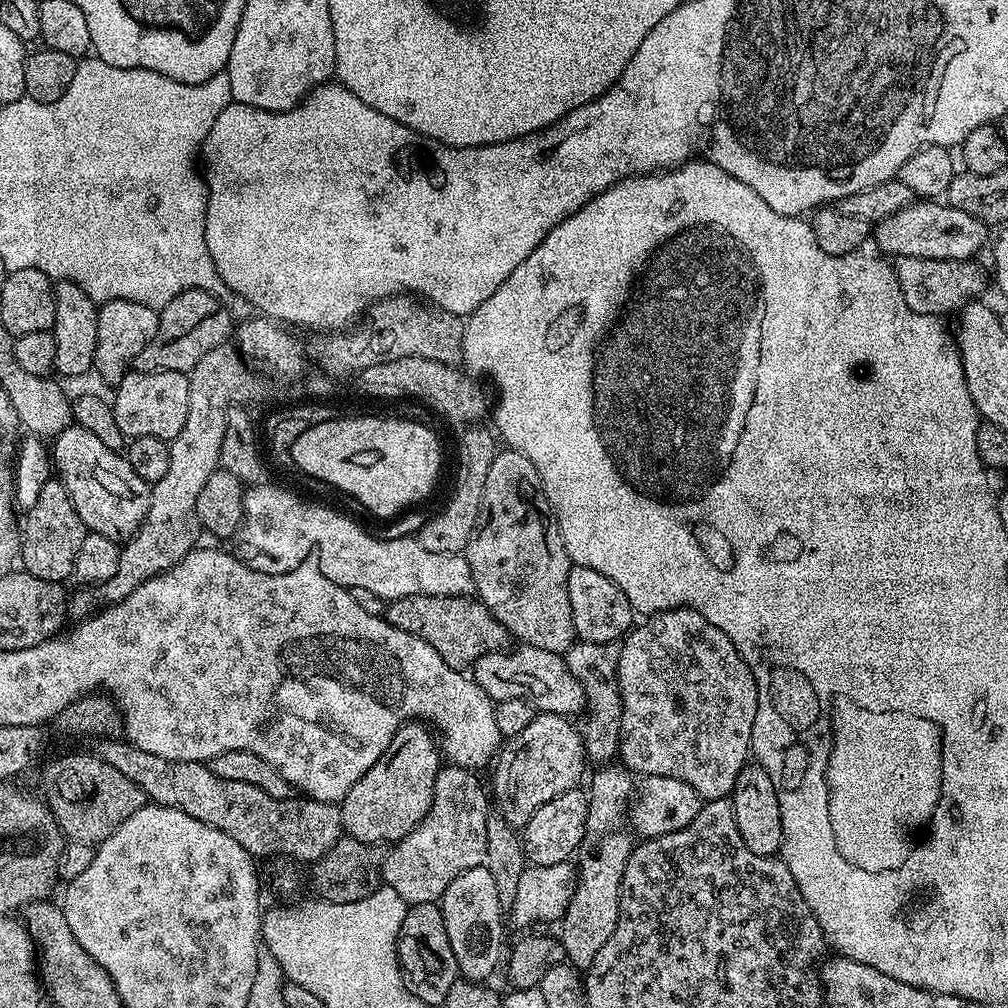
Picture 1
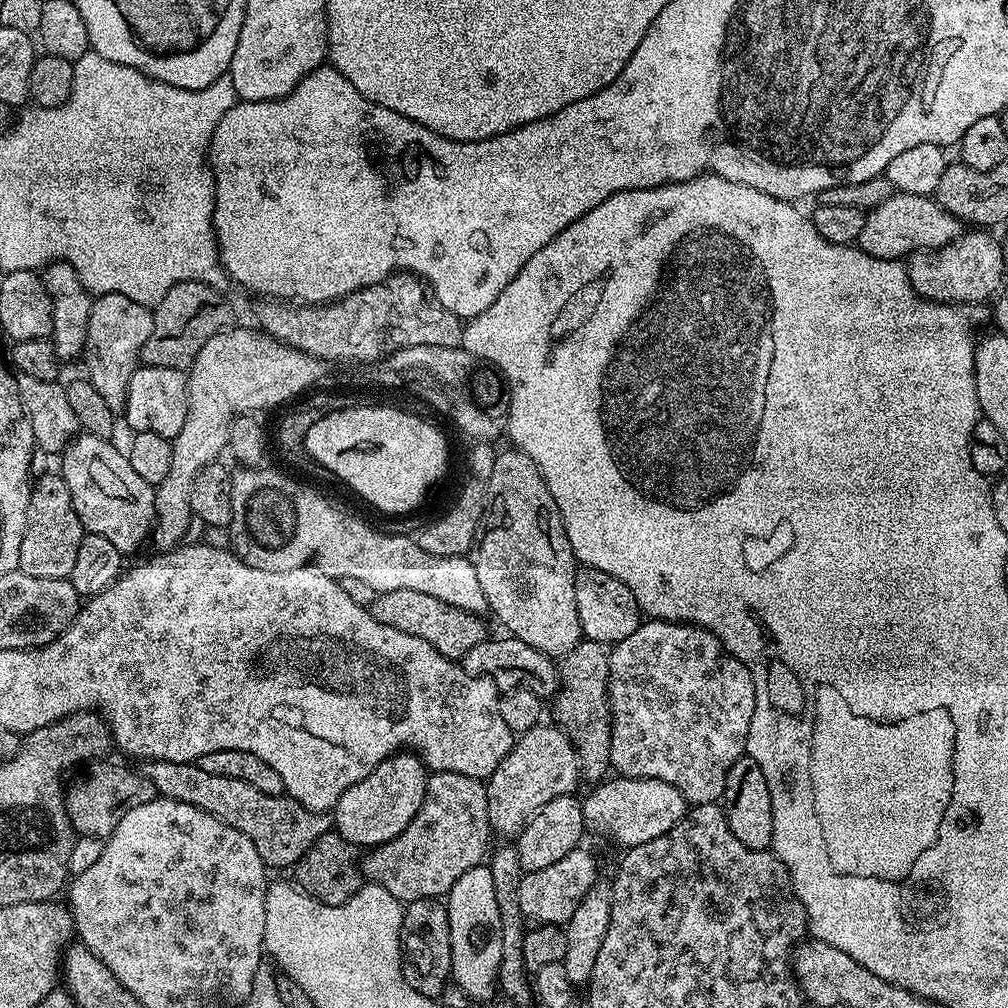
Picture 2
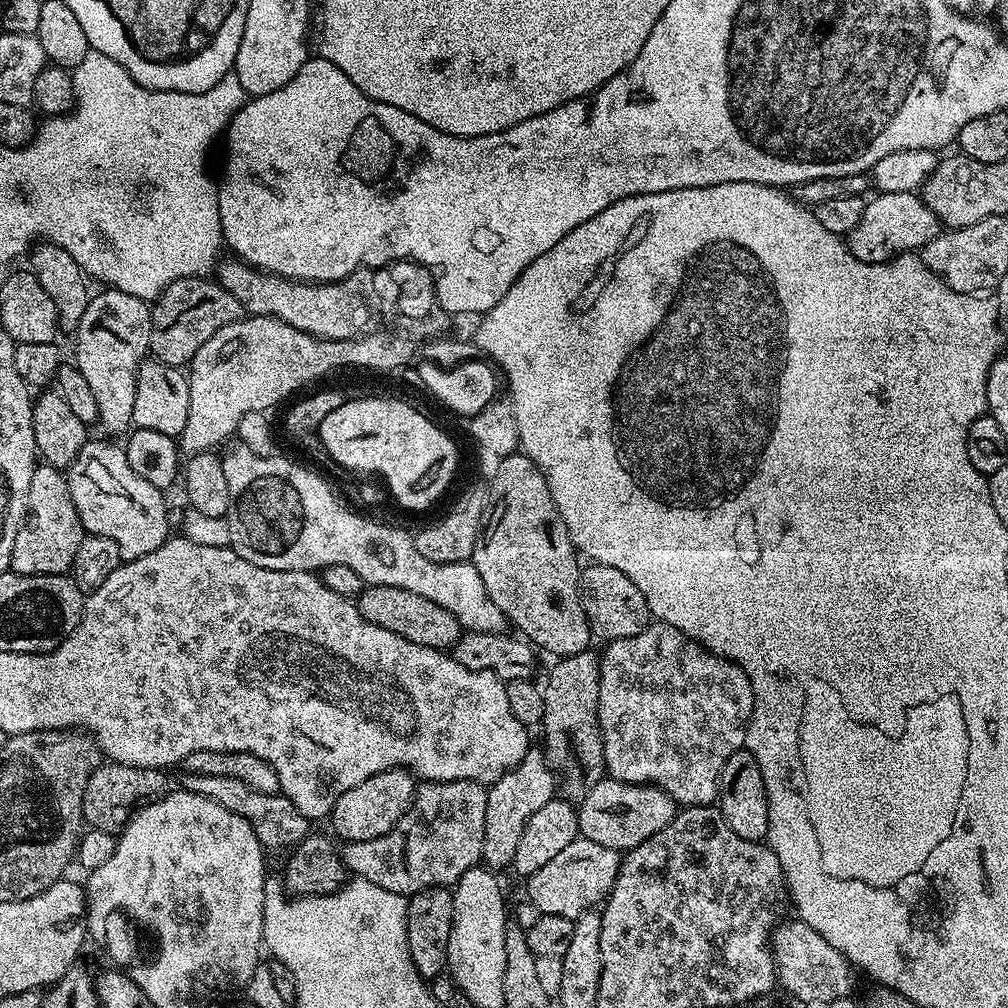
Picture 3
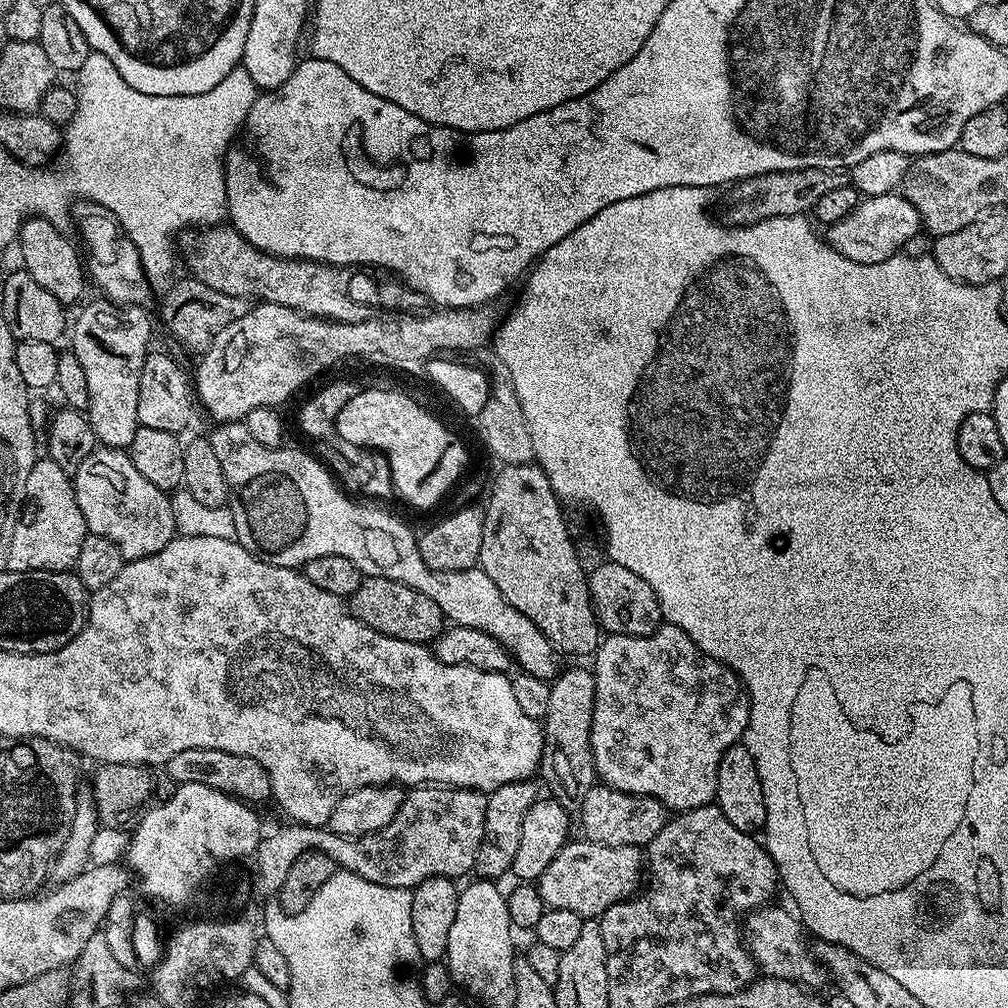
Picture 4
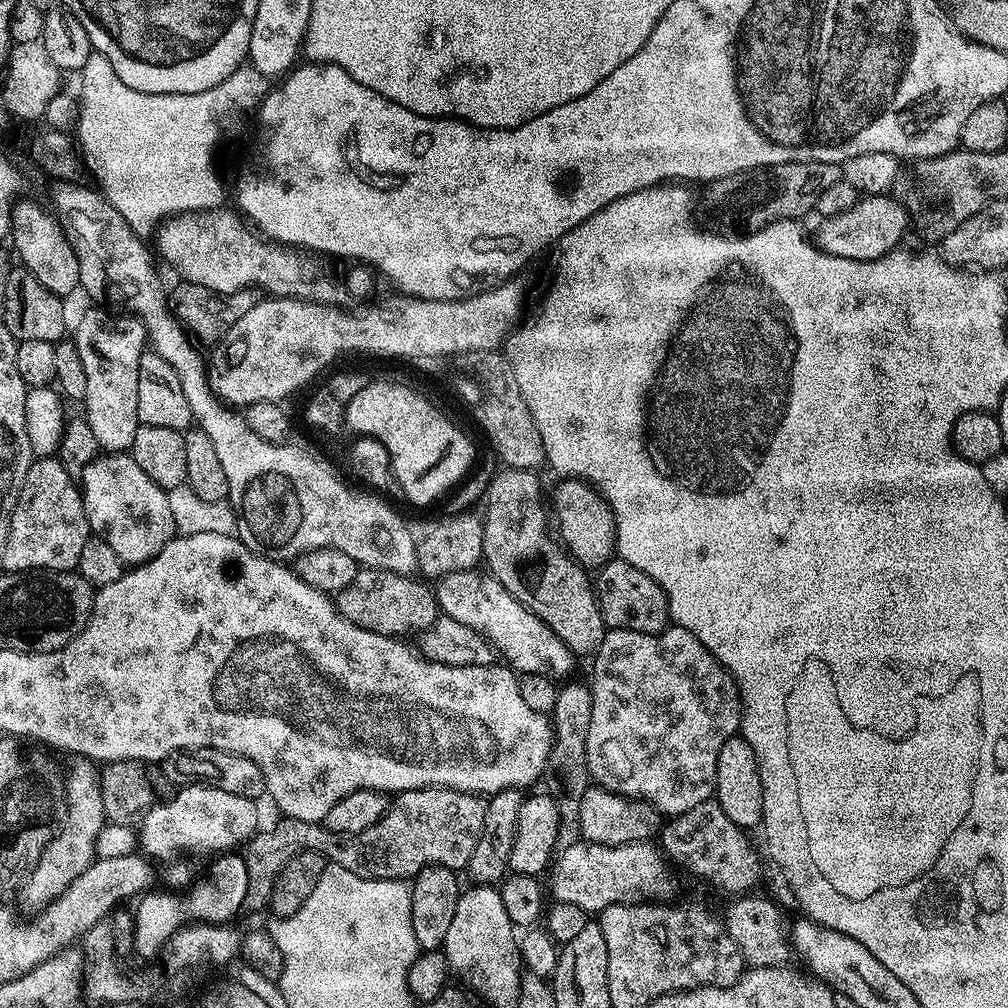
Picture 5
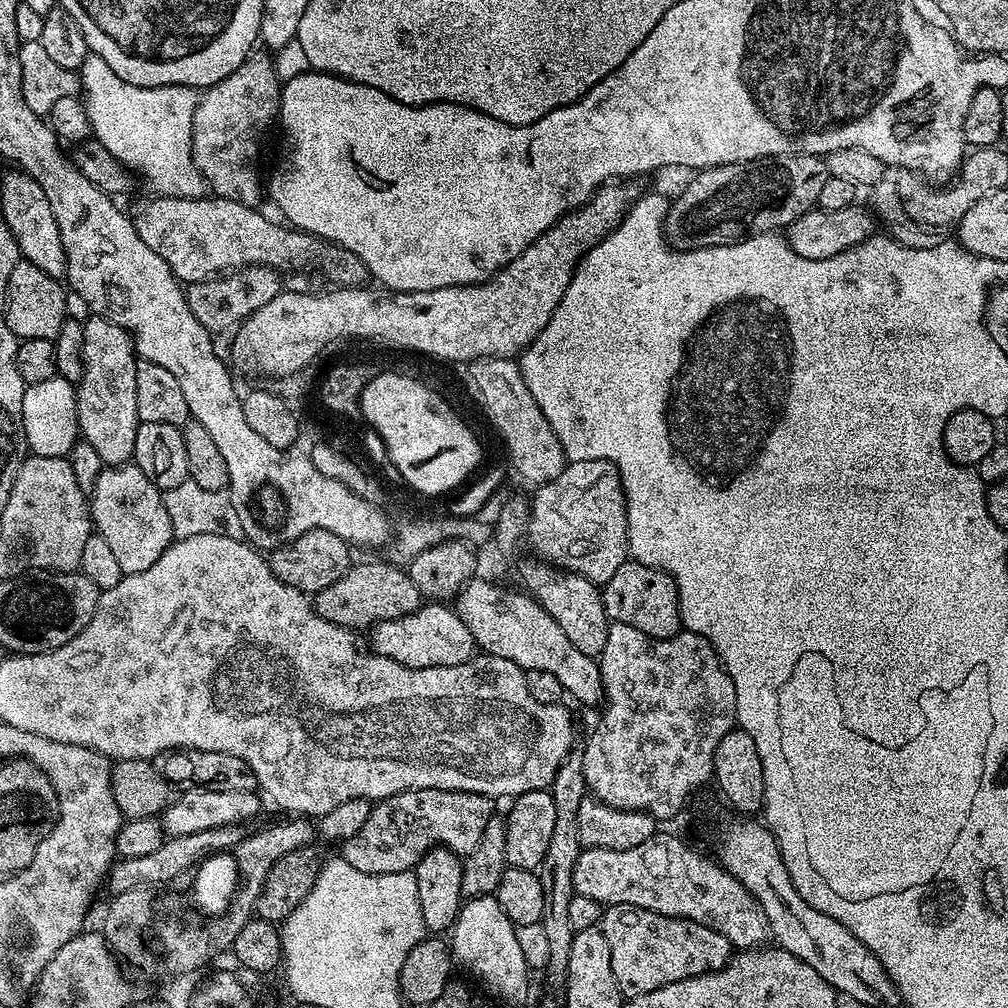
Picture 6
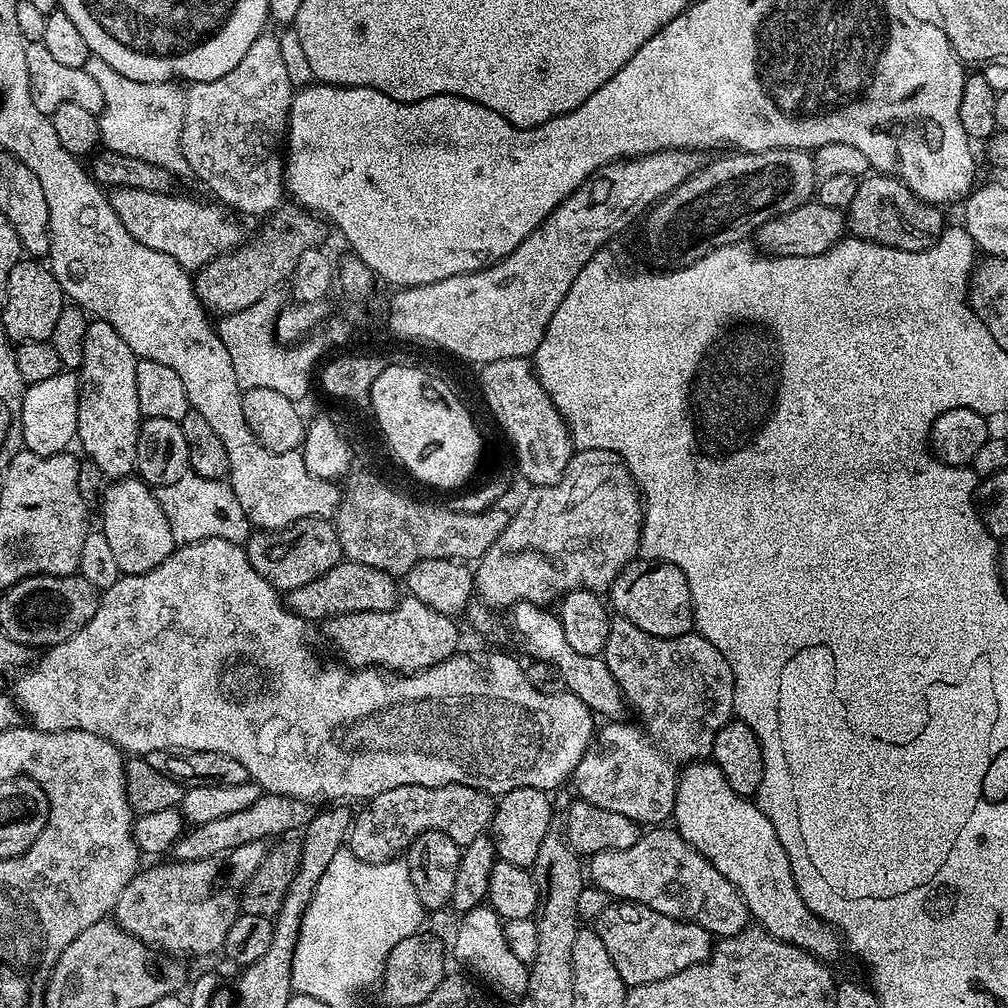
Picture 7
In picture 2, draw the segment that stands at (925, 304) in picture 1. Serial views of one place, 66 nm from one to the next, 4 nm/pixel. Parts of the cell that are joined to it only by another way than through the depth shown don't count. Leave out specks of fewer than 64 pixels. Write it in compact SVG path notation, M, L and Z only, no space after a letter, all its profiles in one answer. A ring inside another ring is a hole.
M968 230L957 240L950 242L941 248L925 248L919 252L913 252L907 257L906 267L908 277L912 283L912 289L923 300L934 300L937 304L962 304L976 306L979 300L995 297L1001 291L1000 279L1004 276L1004 252L1000 244L991 236L988 230Z

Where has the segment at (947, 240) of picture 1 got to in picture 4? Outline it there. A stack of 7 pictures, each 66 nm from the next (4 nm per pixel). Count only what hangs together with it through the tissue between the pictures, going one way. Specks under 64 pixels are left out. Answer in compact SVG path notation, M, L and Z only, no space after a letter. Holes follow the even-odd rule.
M887 192L881 196L866 196L846 218L827 225L826 239L830 247L838 250L850 262L873 264L886 262L897 255L916 235L921 235L920 215L913 204L902 194ZM828 232L828 233L827 233Z

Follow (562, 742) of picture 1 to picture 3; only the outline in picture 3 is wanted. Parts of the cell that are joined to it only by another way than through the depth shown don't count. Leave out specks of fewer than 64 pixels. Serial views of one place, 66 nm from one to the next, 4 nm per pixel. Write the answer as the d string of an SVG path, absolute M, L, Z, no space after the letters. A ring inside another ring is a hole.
M529 751L521 764L515 764L502 778L498 778L488 788L486 798L486 834L482 846L482 864L489 870L508 868L514 854L518 850L518 842L522 838L522 830L526 822L534 814L534 810L542 810L546 802L550 802L558 792L558 777L548 767L547 760L539 751Z

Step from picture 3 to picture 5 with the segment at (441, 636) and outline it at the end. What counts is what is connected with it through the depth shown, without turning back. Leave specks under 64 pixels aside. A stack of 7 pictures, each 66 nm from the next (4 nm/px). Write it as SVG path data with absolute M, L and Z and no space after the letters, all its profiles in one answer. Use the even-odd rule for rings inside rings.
M361 567L354 582L350 582L341 592L335 593L337 613L342 618L354 622L354 626L362 626L383 636L404 638L407 637L408 631L418 634L436 620L438 605L435 591L423 579L411 580L412 578L403 572Z

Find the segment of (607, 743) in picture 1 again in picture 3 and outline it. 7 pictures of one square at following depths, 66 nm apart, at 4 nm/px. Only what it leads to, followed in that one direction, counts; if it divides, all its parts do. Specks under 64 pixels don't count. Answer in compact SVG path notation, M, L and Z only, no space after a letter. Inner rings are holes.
M589 650L582 654L570 654L561 656L556 664L548 672L548 681L543 681L544 694L544 748L542 755L548 762L548 767L558 777L558 788L569 801L579 802L584 795L594 786L598 786L600 780L605 779L604 743L600 733L600 719L598 718L598 686L600 685L600 658L595 651Z

